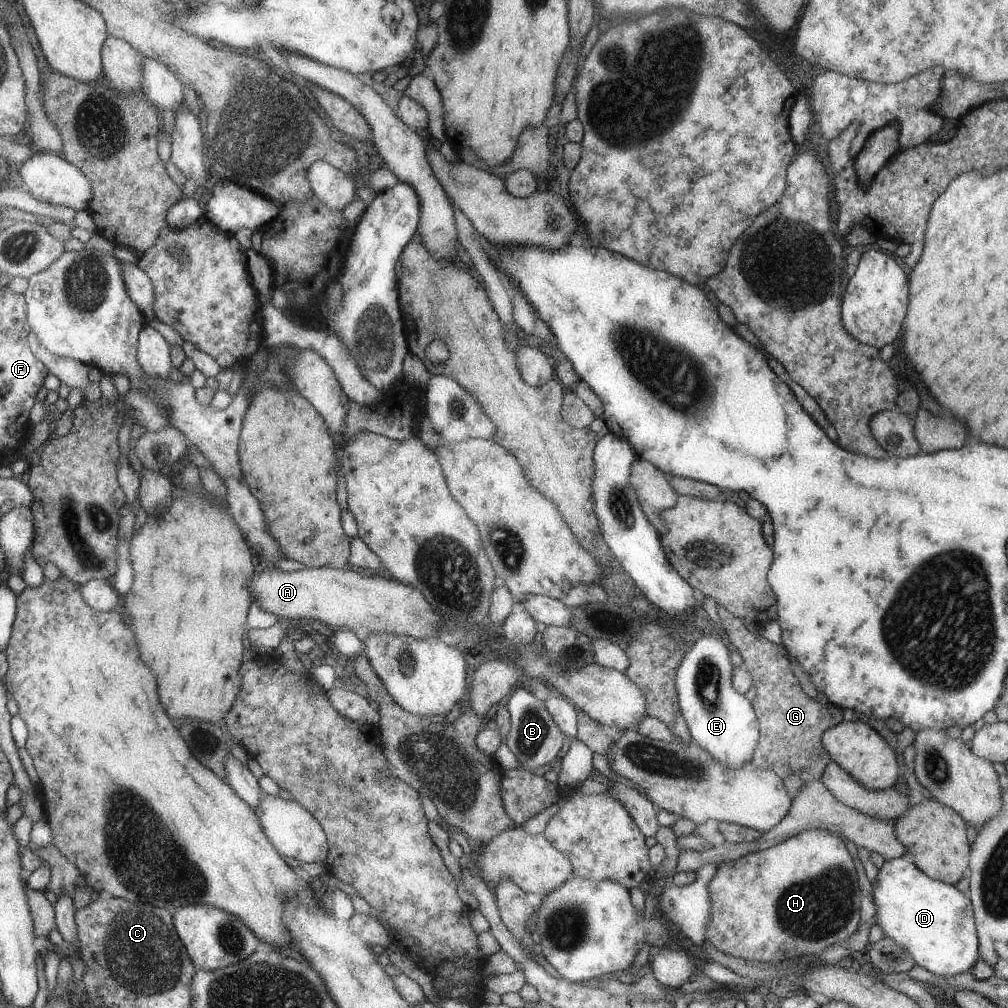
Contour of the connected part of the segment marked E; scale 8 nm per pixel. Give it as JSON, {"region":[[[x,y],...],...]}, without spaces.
{"region":[[[701,636],[690,646],[676,670],[678,705],[690,737],[726,769],[738,769],[753,757],[759,731],[754,707],[731,686],[727,648],[710,636]]]}

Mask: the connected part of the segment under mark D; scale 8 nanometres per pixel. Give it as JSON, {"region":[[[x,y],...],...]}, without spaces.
{"region":[[[907,855],[885,860],[877,871],[871,896],[875,908],[874,924],[880,927],[885,937],[902,946],[917,966],[936,976],[951,976],[969,970],[979,959],[977,927],[970,899],[954,885],[928,877]]]}

